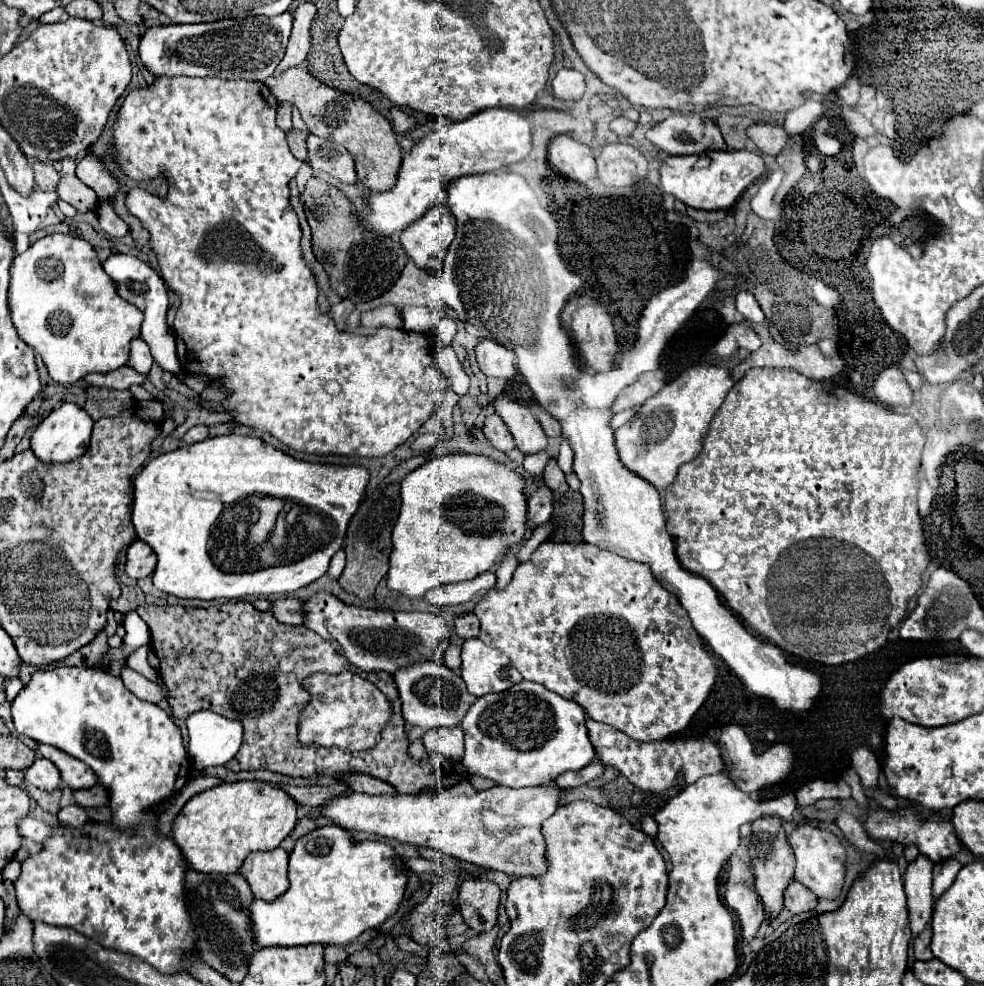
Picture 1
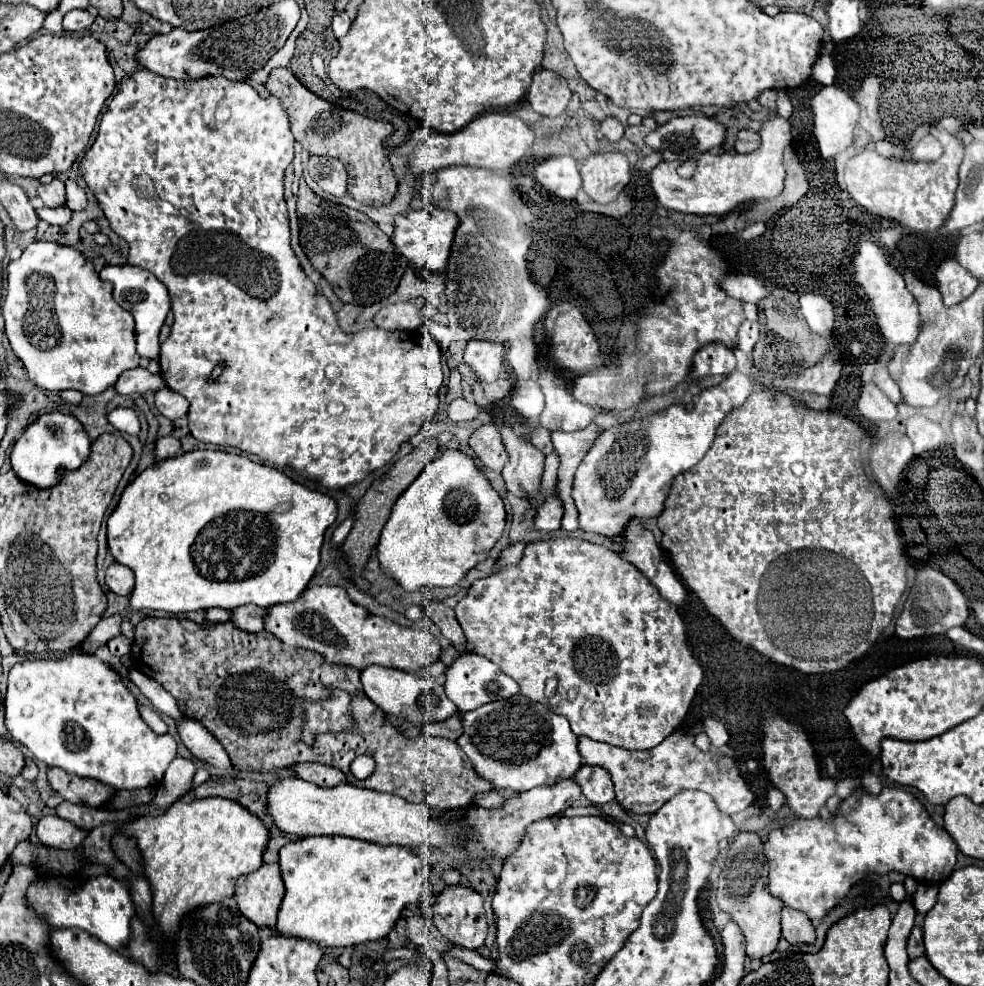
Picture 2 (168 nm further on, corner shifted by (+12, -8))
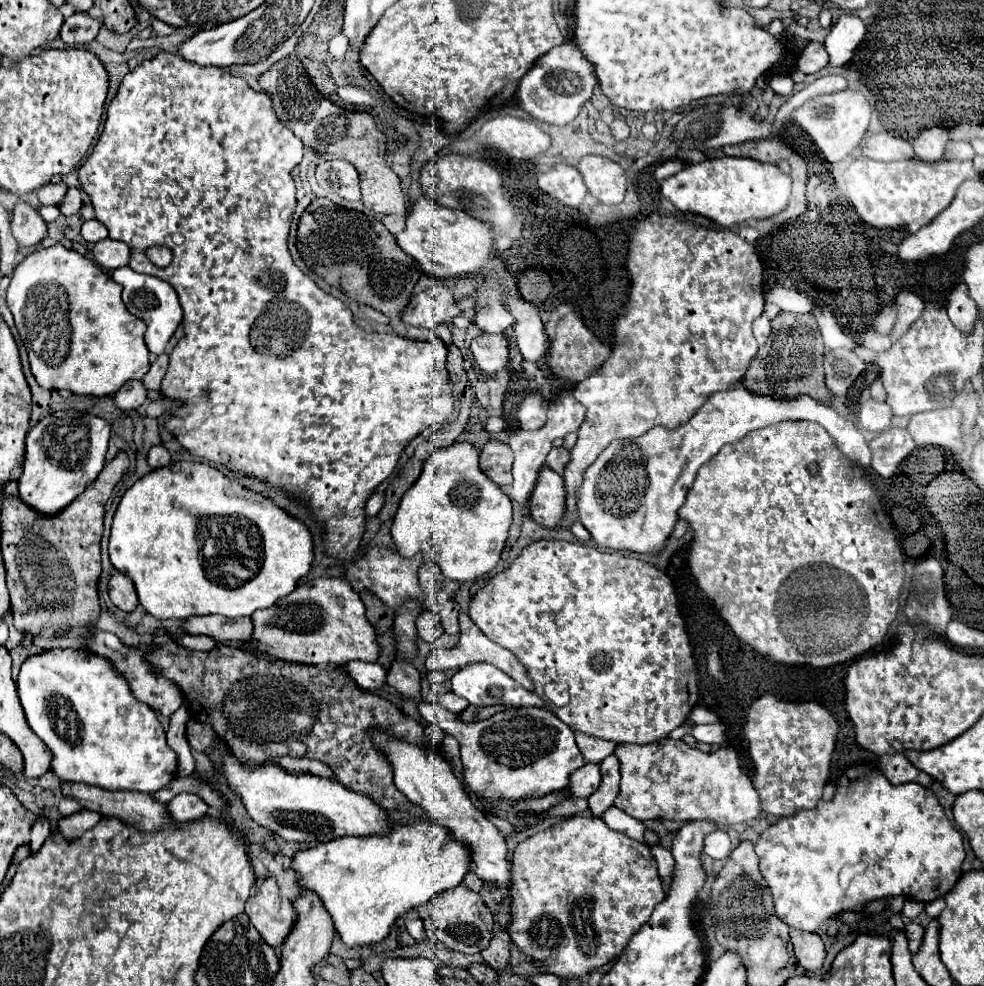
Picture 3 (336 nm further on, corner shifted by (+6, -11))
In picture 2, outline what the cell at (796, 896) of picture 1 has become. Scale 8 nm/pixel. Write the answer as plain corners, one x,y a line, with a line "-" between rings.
782,908
782,938
790,944
812,944
816,936
810,918
794,908

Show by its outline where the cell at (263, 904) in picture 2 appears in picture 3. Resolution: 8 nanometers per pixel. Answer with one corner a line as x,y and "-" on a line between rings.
268,877
256,885
254,895
246,901
246,915
260,937
274,949
282,947
296,921
292,901
280,895
274,877

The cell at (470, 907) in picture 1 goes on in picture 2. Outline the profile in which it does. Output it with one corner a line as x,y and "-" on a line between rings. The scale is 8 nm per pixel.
446,886
438,894
438,898
436,898
434,906
432,906
432,924
452,944
468,948
468,950
478,950
484,944
484,938
486,938
486,932
488,932
486,914
484,914
482,904
484,904
484,900
476,890
464,888
464,886

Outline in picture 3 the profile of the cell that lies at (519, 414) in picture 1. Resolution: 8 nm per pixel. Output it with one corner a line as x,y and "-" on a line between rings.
544,467
530,497
532,519
546,529
558,529
564,521
564,499
564,479
552,469

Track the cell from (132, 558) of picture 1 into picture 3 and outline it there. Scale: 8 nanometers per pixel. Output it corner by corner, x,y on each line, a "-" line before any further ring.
116,573
110,577
108,581
108,595
112,599
112,603
126,613
132,613
138,607
138,599
136,599
136,591
134,591
134,583
132,579
128,579
122,573

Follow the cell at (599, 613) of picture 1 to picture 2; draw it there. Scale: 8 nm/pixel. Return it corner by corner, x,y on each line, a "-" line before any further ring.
550,538
550,540
538,540
538,542
528,544
524,548
524,556
518,564
500,568
492,576
476,580
470,586
468,596
456,604
456,618
458,618
460,626
464,628
464,636
468,640
470,650
476,652
476,654
486,656
492,662
496,662
502,668
504,674
508,674
510,678
514,678
518,682
520,694
528,696
534,702
546,704
544,682
548,678
556,678
558,688
560,688
560,696
562,696
562,700
558,704
558,714
562,714
570,720
572,732
576,736
588,736
592,740
608,742
608,744
614,744
614,746
620,746
620,748
626,748
626,750
654,748
666,736
670,736
672,732
681,727
686,712
690,708
690,702
693,701
696,690
698,690
704,676
698,660
689,650
686,626
684,626
684,620
682,620
680,612
672,604
668,604
660,596
660,592
632,564
628,564
620,556
616,556
614,550
610,550
606,546
600,546
600,544
590,544
590,542
578,540
578,538

